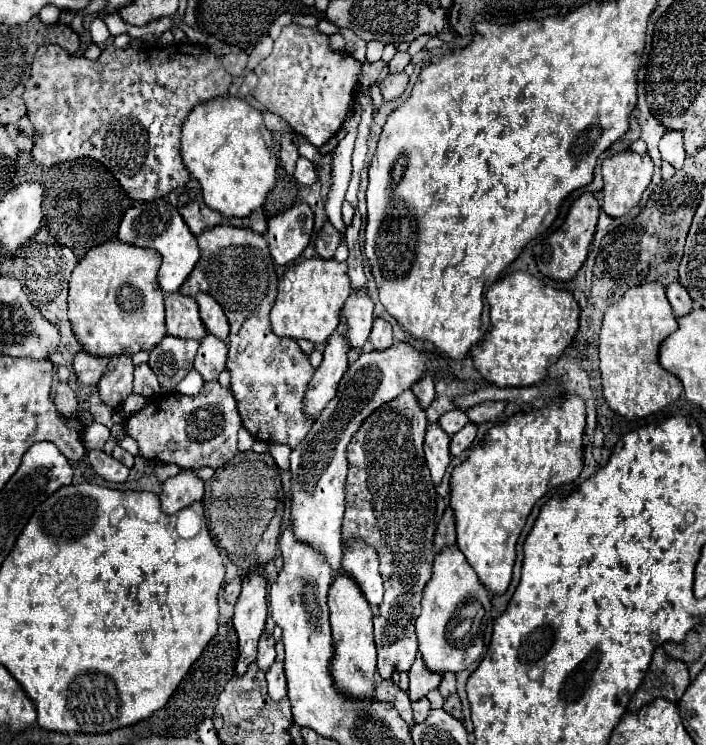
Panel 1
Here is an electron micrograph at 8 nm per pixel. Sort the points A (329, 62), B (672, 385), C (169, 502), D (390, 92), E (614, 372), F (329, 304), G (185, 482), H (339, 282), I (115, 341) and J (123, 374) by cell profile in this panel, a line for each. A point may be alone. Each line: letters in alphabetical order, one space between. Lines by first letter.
A
B E
C G
D
F H
I
J

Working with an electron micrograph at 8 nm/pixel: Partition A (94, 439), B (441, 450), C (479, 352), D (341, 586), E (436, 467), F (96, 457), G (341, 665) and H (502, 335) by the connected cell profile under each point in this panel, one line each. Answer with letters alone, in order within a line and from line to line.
A
B E
C H
D G
F

